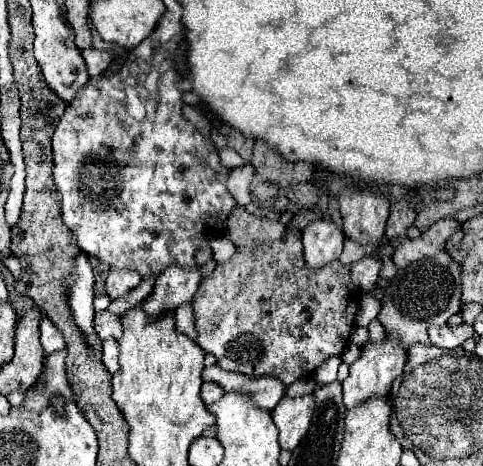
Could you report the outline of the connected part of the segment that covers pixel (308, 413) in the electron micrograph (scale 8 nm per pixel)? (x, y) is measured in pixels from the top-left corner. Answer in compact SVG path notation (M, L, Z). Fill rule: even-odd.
M314 394L298 398L282 398L272 410L272 420L280 432L280 448L294 450L310 428L314 414Z

